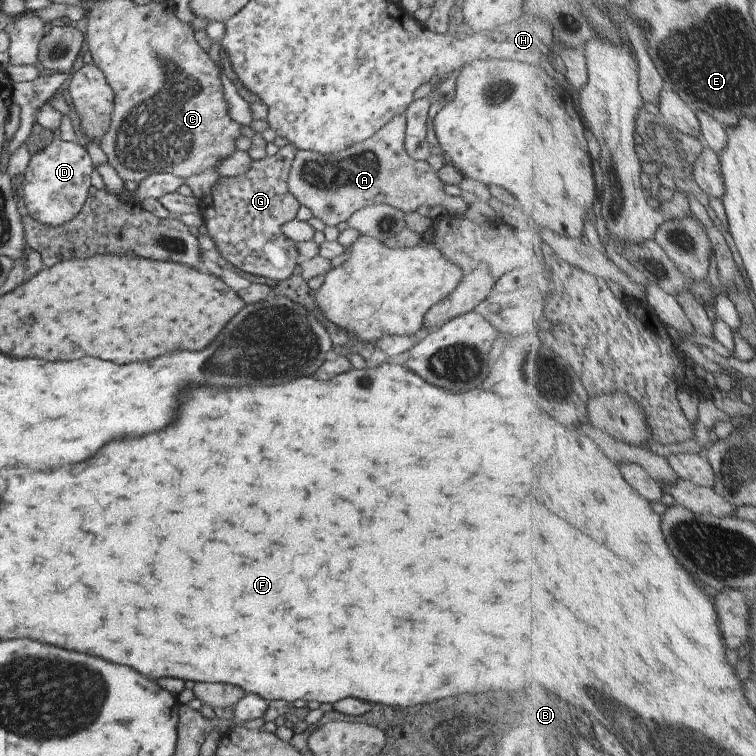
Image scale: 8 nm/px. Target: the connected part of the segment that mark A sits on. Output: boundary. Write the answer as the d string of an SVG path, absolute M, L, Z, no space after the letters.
M404 116L386 122L377 132L361 142L336 153L320 155L299 151L293 157L287 190L298 204L311 210L313 217L327 226L345 222L357 209L369 205L387 205L402 213L415 212L423 206L441 206L443 183L425 161L413 160L404 152Z

